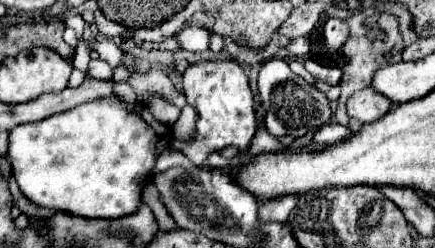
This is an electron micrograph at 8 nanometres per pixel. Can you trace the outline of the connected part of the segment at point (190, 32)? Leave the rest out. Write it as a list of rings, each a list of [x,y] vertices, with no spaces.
[[[185,27],[185,29],[175,33],[175,39],[177,39],[181,49],[193,51],[193,53],[203,53],[203,51],[207,51],[209,35],[211,33],[201,29],[201,27]]]

